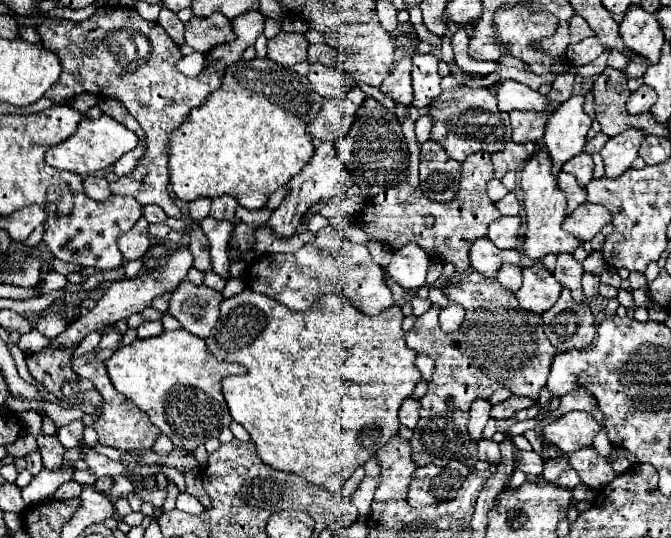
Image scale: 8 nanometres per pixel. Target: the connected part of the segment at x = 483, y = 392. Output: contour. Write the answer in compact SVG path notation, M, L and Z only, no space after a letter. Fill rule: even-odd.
M475 271L451 277L443 285L443 293L449 301L455 301L465 309L465 319L463 319L461 327L455 333L443 333L439 327L439 319L437 319L439 305L431 305L431 309L427 313L417 317L413 329L407 333L407 347L415 349L419 353L425 353L435 361L435 371L431 375L429 389L423 395L423 399L419 399L421 401L421 411L419 411L421 417L441 415L445 411L445 407L451 407L457 411L469 411L469 407L475 399L489 399L491 393L501 387L509 389L513 395L521 395L521 397L529 397L533 401L537 401L539 391L547 385L551 363L553 363L555 355L559 353L549 343L549 339L543 335L541 315L527 315L527 311L523 311L519 307L513 291L507 291L497 279L481 277ZM447 397L453 397L453 401L447 403L445 401Z

